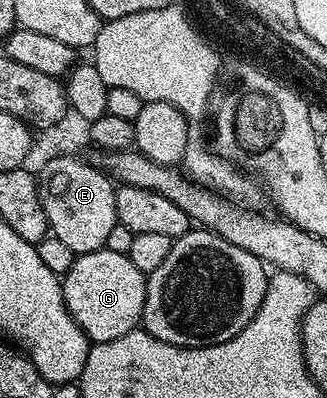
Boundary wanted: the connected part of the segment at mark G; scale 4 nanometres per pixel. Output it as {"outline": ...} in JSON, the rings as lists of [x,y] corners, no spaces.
{"outline":[[[105,248],[75,257],[72,268],[62,278],[64,304],[72,320],[91,343],[116,340],[124,332],[132,332],[141,323],[147,275],[132,264],[127,254]]]}

